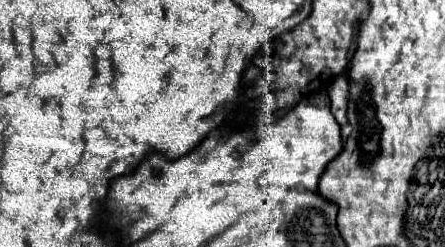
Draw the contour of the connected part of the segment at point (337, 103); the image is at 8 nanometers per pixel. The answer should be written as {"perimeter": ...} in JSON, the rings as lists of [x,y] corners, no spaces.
{"perimeter":[[[344,75],[336,77],[334,83],[328,89],[328,97],[332,101],[332,113],[336,117],[336,121],[342,127],[342,137],[348,139],[348,135],[352,133],[352,127],[348,123],[348,95],[350,95],[350,83]]]}

